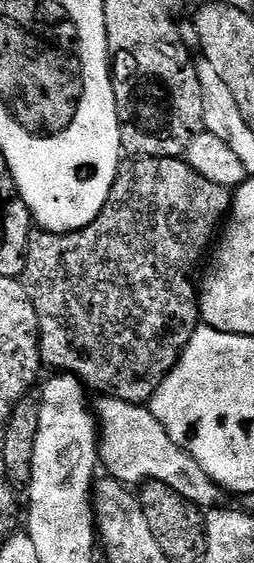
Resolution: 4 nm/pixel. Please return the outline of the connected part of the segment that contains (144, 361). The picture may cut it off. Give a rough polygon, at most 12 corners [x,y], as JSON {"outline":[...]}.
{"outline":[[182,158],[121,167],[33,231],[40,359],[147,405],[198,327],[230,200]]}

